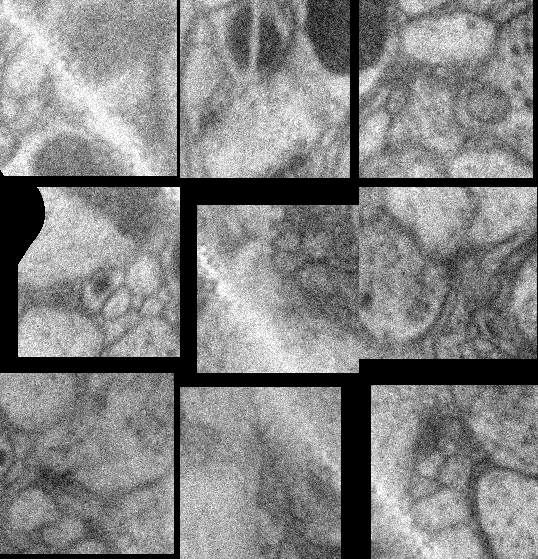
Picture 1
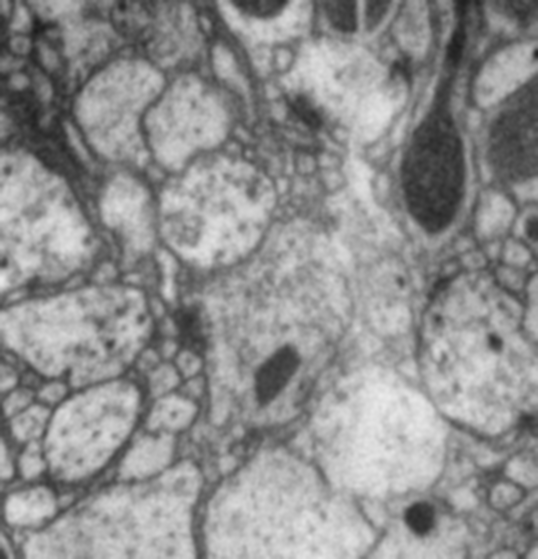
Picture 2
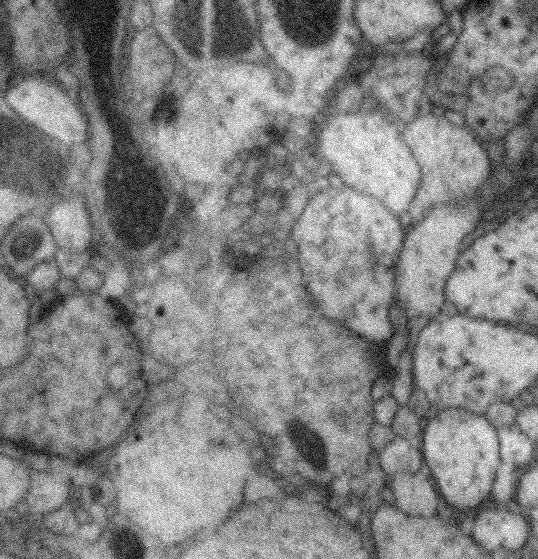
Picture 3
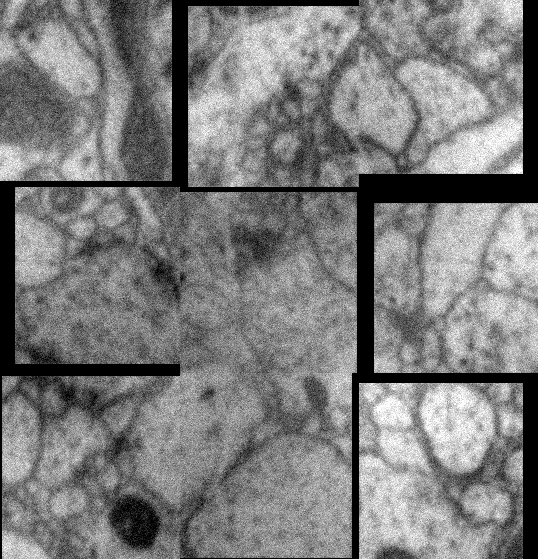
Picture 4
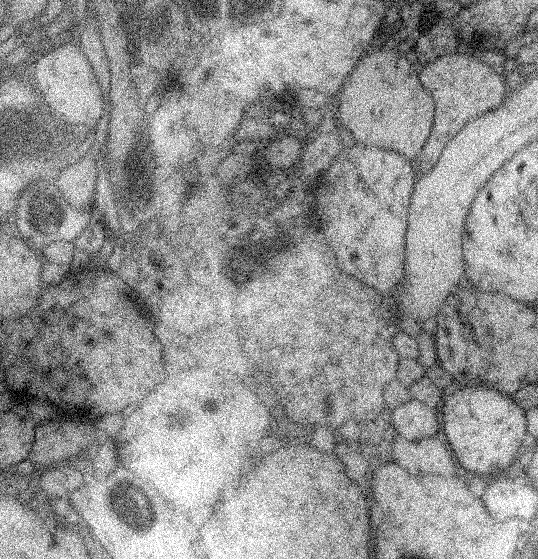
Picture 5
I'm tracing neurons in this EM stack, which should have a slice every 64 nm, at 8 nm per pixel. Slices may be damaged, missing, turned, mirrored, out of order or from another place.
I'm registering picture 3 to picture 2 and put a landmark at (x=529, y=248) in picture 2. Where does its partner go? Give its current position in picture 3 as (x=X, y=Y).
(x=32, y=267)

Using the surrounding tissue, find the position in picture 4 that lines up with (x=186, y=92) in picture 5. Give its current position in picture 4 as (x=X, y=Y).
(x=208, y=88)

